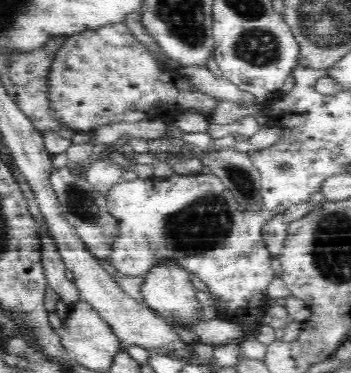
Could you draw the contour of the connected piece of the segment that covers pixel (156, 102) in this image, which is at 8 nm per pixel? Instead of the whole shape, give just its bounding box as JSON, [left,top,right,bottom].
[50,20,219,132]

